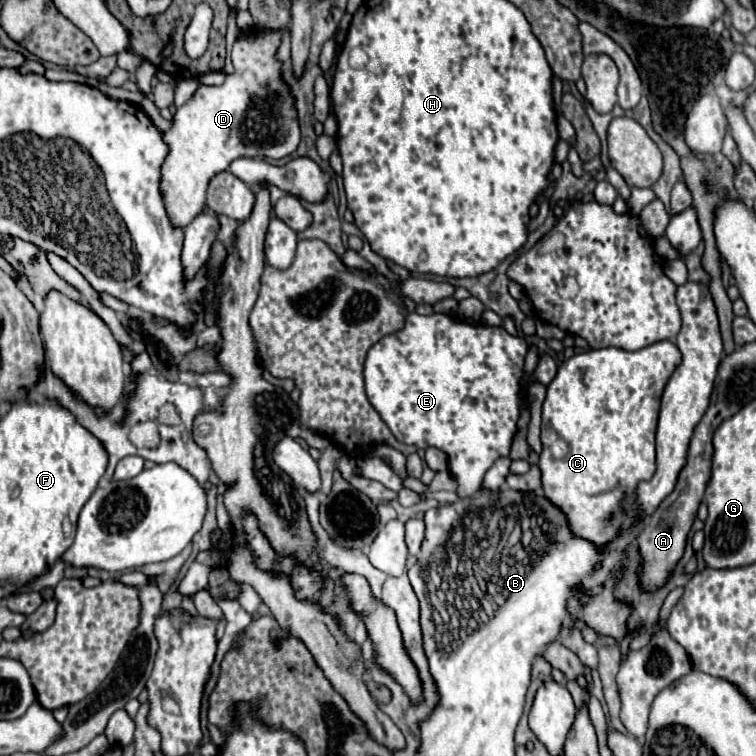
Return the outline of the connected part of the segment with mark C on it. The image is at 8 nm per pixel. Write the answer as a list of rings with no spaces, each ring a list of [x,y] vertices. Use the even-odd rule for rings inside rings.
[[[658,341],[652,343],[640,351],[622,351],[616,347],[606,347],[606,349],[589,349],[586,353],[574,355],[572,359],[568,359],[566,363],[562,363],[562,367],[558,369],[556,377],[552,379],[552,383],[548,385],[546,391],[546,399],[542,405],[542,453],[540,453],[540,471],[542,471],[542,485],[544,485],[544,495],[548,499],[552,499],[552,503],[556,503],[570,521],[572,533],[580,535],[596,545],[606,545],[608,541],[612,541],[618,533],[618,529],[624,529],[628,525],[634,523],[634,519],[638,517],[638,505],[636,505],[636,485],[638,481],[650,479],[656,471],[656,453],[654,453],[654,435],[656,435],[656,423],[658,423],[658,411],[660,411],[660,397],[662,391],[666,387],[666,381],[670,379],[670,375],[674,373],[674,369],[680,365],[680,351],[674,343],[670,341]]]

